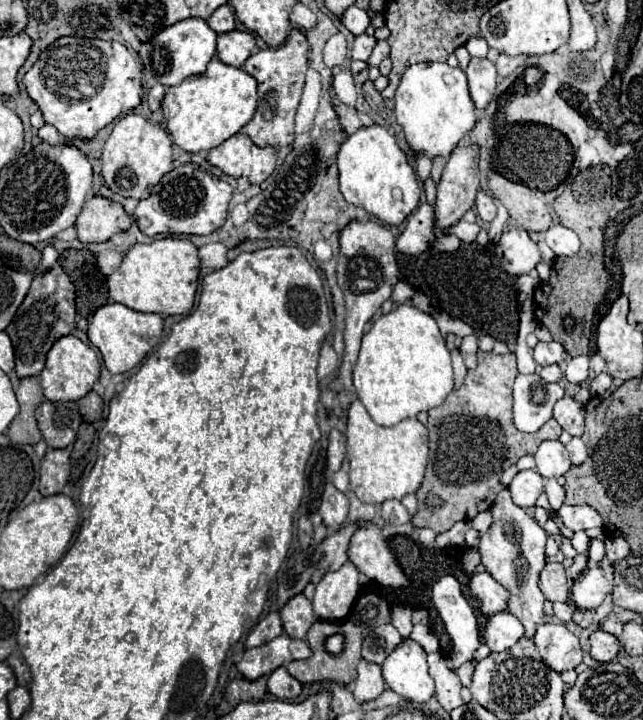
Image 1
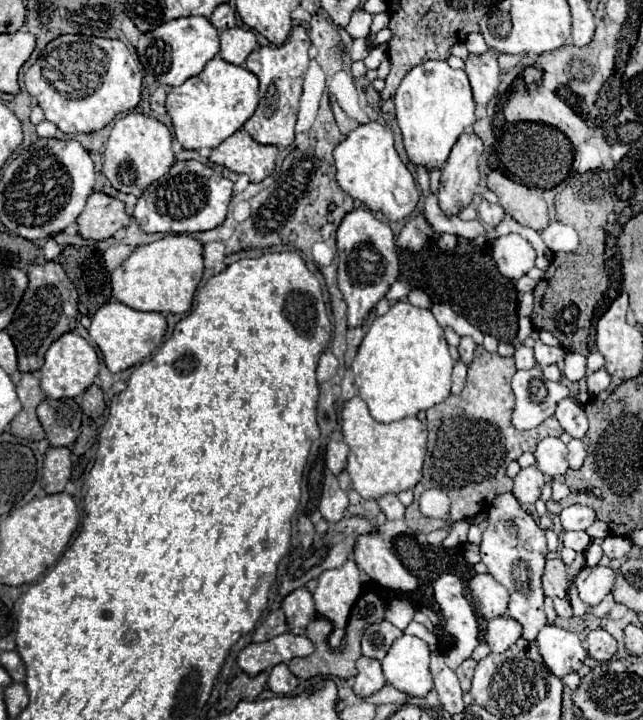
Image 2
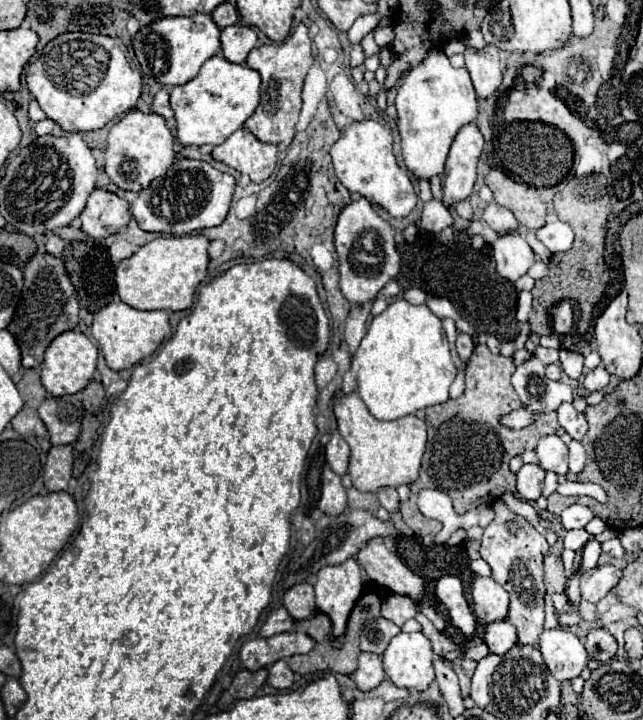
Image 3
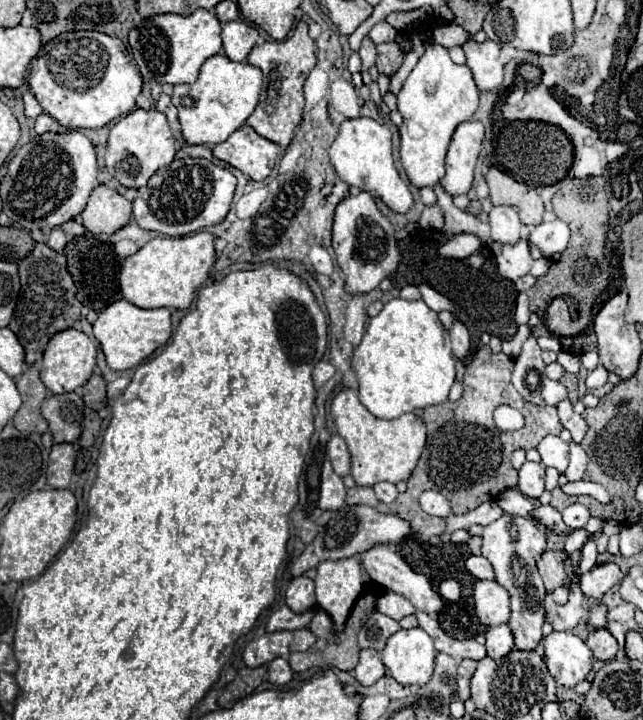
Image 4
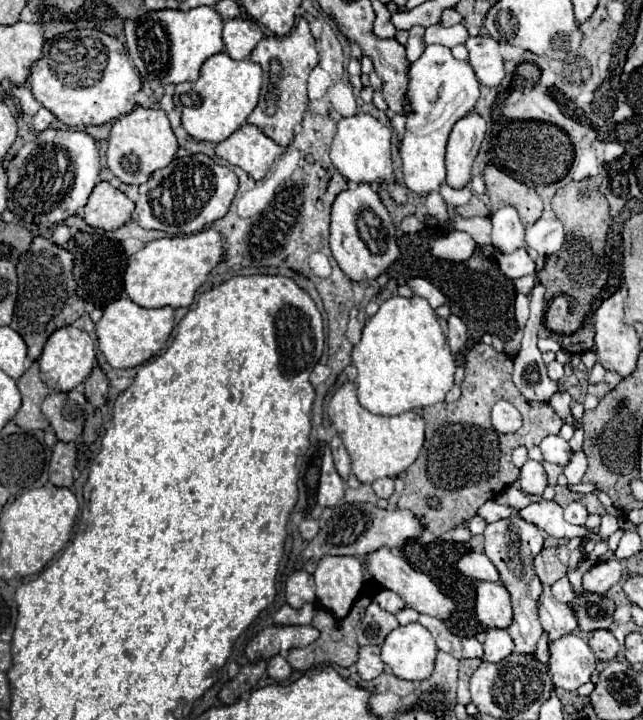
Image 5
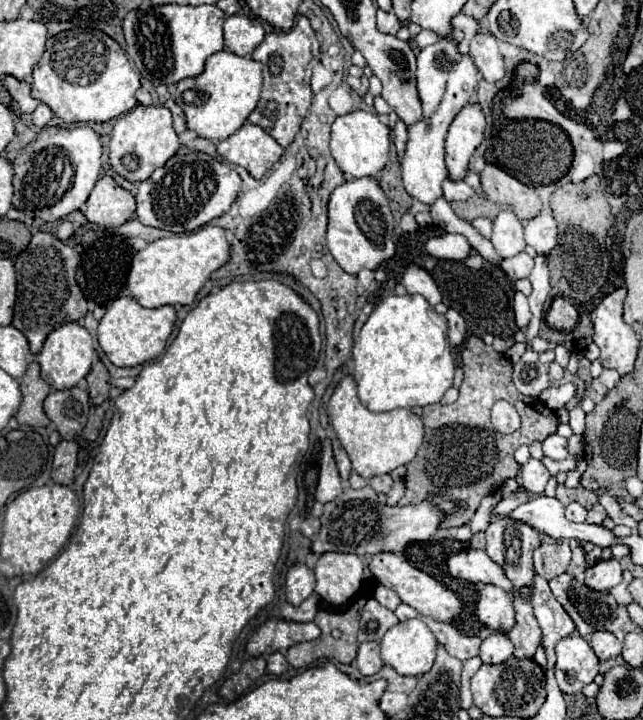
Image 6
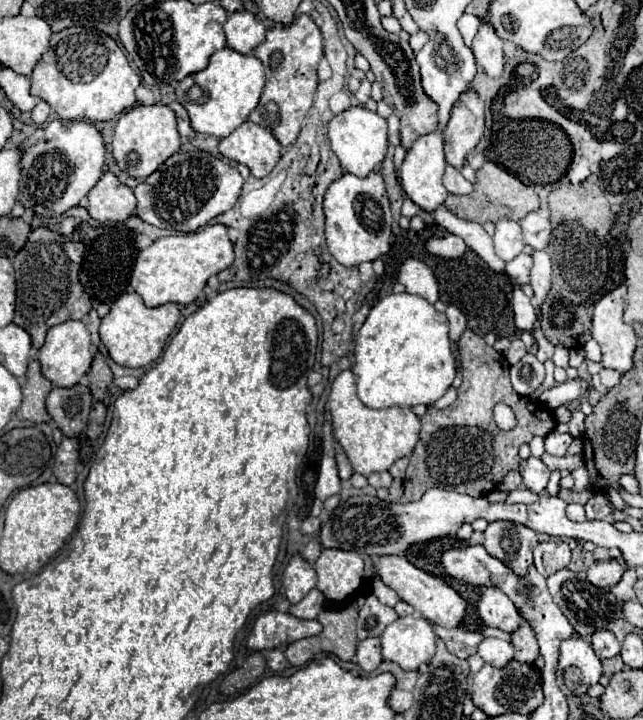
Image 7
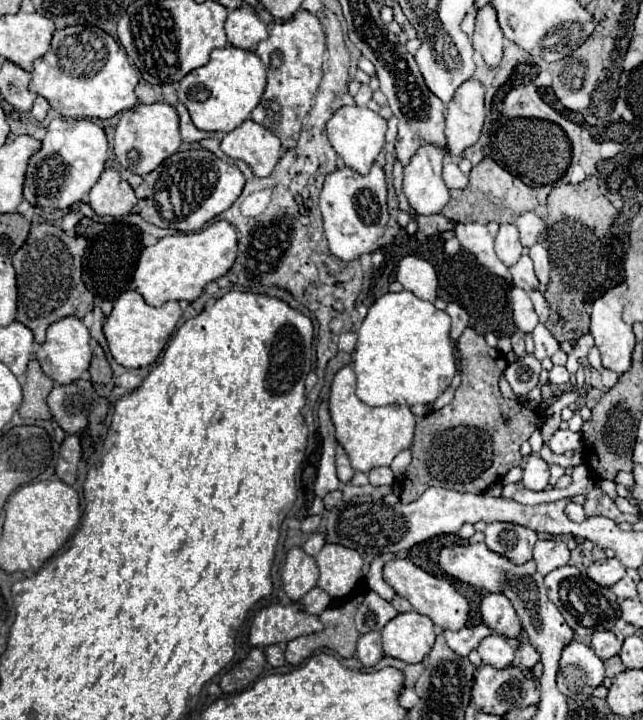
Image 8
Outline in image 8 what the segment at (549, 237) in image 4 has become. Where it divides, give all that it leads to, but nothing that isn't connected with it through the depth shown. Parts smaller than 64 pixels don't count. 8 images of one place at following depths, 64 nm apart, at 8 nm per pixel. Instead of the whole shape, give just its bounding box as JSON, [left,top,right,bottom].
[514,212,544,248]

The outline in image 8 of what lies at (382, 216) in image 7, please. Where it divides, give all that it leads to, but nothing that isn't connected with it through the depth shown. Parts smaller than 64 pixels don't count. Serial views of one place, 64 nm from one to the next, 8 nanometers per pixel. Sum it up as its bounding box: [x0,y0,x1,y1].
[320,162,388,262]

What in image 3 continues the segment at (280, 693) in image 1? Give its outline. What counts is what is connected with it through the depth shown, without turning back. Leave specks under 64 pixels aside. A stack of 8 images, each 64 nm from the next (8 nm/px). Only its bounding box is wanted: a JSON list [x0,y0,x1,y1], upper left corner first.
[268,660,294,690]

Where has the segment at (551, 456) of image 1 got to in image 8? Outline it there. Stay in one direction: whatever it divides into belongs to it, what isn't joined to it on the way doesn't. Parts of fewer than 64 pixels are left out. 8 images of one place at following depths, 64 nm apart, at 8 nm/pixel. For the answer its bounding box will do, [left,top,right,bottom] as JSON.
[548,430,584,454]

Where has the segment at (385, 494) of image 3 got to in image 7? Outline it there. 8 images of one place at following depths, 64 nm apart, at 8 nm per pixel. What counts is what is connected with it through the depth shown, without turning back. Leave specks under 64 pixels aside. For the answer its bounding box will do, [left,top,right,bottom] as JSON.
[368,472,392,488]

